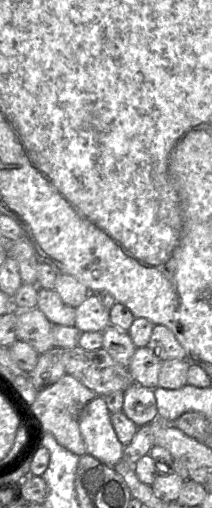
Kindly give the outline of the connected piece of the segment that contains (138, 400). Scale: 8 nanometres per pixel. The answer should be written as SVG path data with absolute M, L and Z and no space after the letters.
M134 382L125 392L122 412L138 427L158 418L154 390Z

